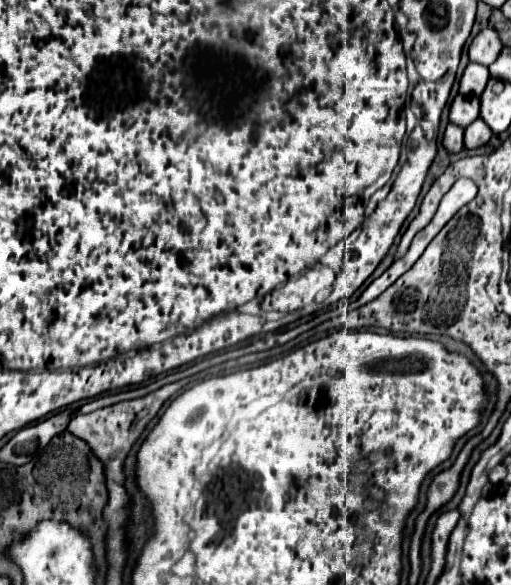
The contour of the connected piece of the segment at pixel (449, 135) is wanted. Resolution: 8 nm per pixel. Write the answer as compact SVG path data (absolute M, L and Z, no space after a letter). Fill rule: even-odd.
M448 124L444 132L444 148L448 152L460 152L464 148L464 128L456 124Z

